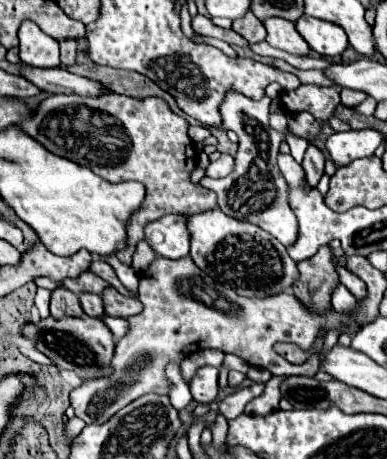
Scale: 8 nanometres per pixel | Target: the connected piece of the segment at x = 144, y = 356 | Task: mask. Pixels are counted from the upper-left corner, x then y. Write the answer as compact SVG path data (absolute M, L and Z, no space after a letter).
M156 256L148 272L140 274L138 300L144 310L132 316L130 332L118 340L116 354L112 360L114 372L106 378L84 380L70 394L70 404L74 414L86 424L102 424L110 420L118 410L128 406L132 400L156 392L166 394L168 382L164 378L164 368L168 362L182 362L190 352L216 348L224 354L236 354L250 366L260 366L270 370L274 376L314 376L318 368L318 354L314 354L302 366L294 366L278 356L272 346L276 342L294 342L308 350L316 342L320 330L330 330L338 326L344 318L334 310L326 316L316 316L308 312L292 294L278 294L266 300L254 300L238 296L214 284L206 272L202 272L190 256L180 260L168 260Z

